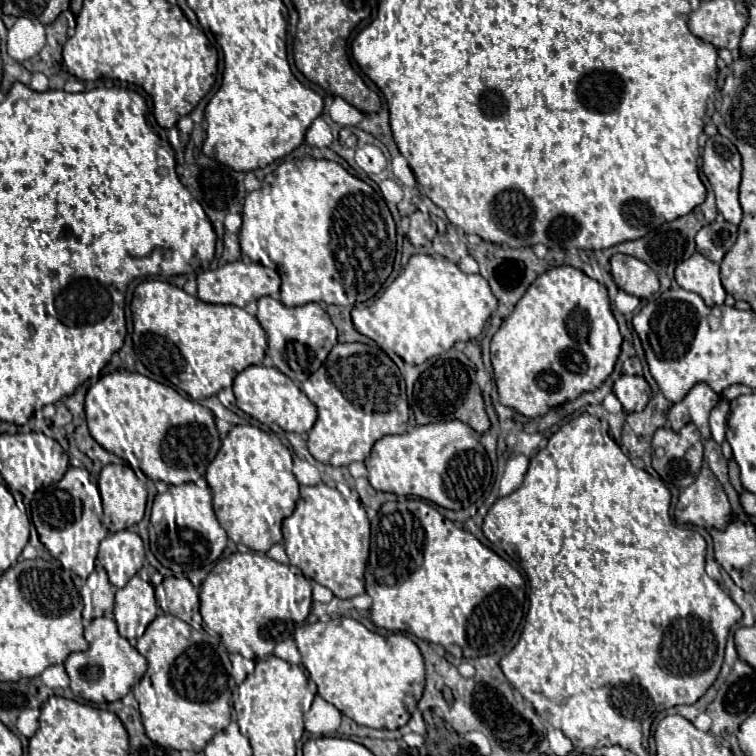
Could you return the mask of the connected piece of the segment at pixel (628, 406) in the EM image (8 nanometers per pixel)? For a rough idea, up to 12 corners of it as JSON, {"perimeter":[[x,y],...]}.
{"perimeter":[[623,374],[613,394],[625,412],[641,412],[649,402],[649,384]]}

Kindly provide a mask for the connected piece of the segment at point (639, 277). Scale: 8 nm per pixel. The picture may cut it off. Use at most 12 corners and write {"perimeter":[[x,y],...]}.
{"perimeter":[[627,254],[611,256],[611,276],[621,290],[651,298],[657,274]]}

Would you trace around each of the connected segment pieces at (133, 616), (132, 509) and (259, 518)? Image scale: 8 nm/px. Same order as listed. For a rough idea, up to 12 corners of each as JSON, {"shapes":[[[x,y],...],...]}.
{"shapes":[[[133,576],[115,592],[119,634],[135,646],[159,614],[154,586]],[[129,464],[99,472],[102,524],[127,530],[147,490]],[[231,428],[205,478],[233,542],[283,540],[299,482],[273,432]]]}

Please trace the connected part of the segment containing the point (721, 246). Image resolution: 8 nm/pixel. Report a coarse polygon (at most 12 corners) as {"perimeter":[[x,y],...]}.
{"perimeter":[[725,220],[703,226],[697,252],[721,262],[735,244],[737,226]]}

